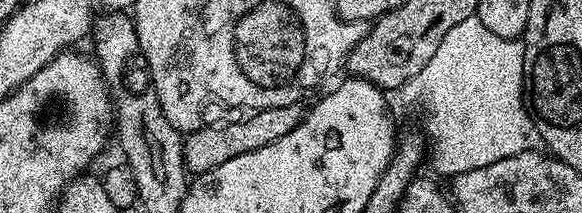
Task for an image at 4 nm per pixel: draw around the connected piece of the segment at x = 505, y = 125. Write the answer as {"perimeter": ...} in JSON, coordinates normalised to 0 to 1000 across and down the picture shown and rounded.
{"perimeter":[[[820,75],[797,89],[797,108],[784,108],[784,127],[777,127],[777,146],[770,146],[770,164],[763,164],[756,221],[749,221],[749,258],[742,258],[742,277],[735,277],[735,296],[725,329],[698,399],[691,404],[687,451],[698,474],[706,474],[711,493],[720,493],[725,507],[727,540],[732,545],[729,624],[739,676],[735,775],[741,775],[753,812],[778,822],[797,803],[811,803],[818,784],[838,784],[859,746],[878,737],[887,709],[887,690],[909,685],[904,676],[909,671],[911,643],[914,662],[911,545],[905,540],[904,512],[897,498],[897,197],[895,188],[859,183],[859,164],[845,164],[845,146],[838,146],[838,127],[832,127],[832,108],[825,108]]]}

